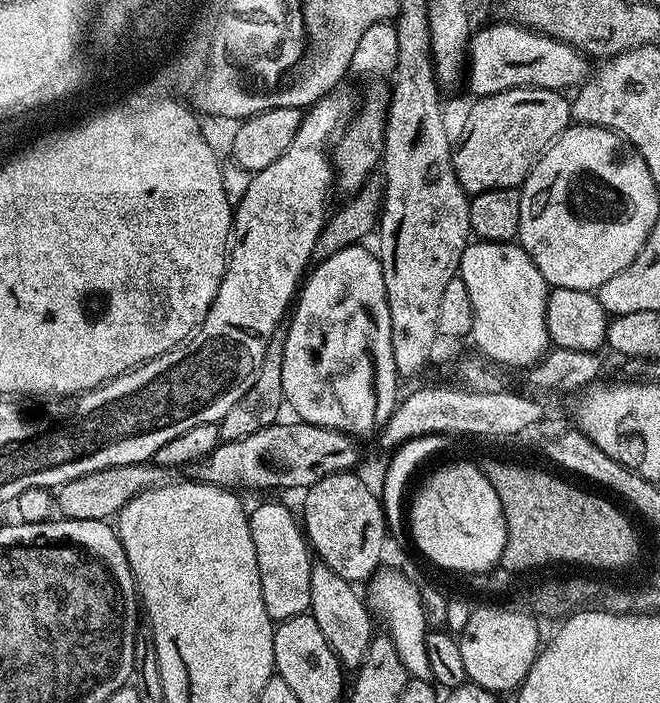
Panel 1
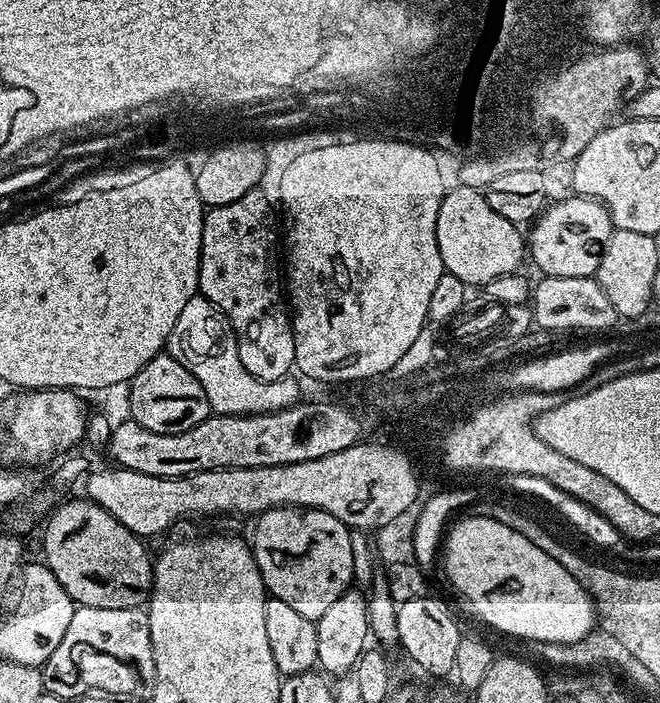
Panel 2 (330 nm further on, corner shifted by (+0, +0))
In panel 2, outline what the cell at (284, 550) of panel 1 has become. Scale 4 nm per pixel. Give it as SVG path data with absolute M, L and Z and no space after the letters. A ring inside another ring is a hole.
M271 508L255 517L256 529L252 532L250 547L258 570L264 579L264 586L269 597L287 602L302 618L315 622L326 614L330 607L342 595L349 591L353 583L352 567L354 554L351 553L351 538L353 533L349 527L339 521L329 512L316 508Z

